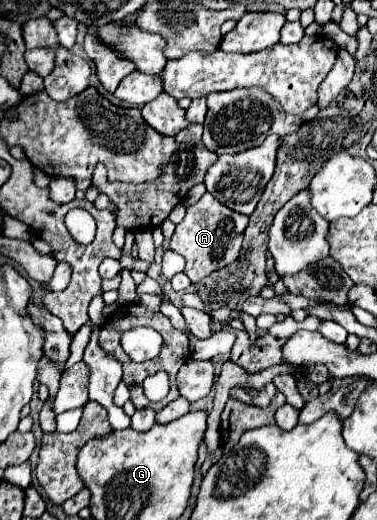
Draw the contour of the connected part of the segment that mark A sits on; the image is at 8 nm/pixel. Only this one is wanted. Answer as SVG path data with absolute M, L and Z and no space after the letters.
M206 192L196 204L188 206L184 220L176 226L176 232L170 238L170 248L186 258L184 272L192 282L198 282L210 272L238 258L242 246L242 234L246 226L248 226L248 216L222 206L210 192Z

